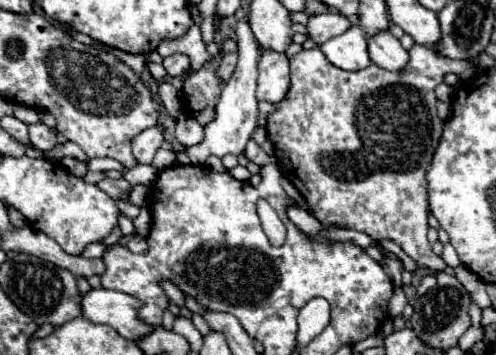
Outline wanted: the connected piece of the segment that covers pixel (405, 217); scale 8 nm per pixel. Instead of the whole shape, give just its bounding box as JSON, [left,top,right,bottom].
[267,44,473,272]

